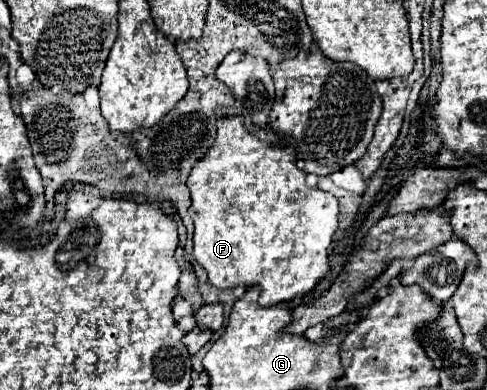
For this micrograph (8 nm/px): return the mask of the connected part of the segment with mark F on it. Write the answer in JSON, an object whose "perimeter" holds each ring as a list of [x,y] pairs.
{"perimeter":[[[235,115],[235,117],[223,117],[217,121],[217,139],[213,143],[213,147],[193,165],[191,175],[187,179],[187,185],[191,189],[191,207],[189,207],[189,215],[195,223],[195,237],[193,237],[193,255],[195,259],[207,269],[209,273],[209,283],[219,287],[219,289],[227,289],[227,287],[237,287],[237,285],[259,285],[261,287],[261,307],[269,307],[269,305],[277,305],[281,301],[293,301],[299,299],[303,295],[307,295],[319,279],[325,277],[325,273],[329,271],[329,249],[331,249],[331,241],[333,241],[333,233],[337,231],[337,215],[339,215],[339,205],[337,199],[331,193],[325,193],[317,187],[307,187],[305,185],[305,177],[307,173],[297,169],[297,157],[295,157],[295,149],[275,149],[275,145],[257,139],[255,135],[251,135],[245,125],[243,125],[243,117]]]}

